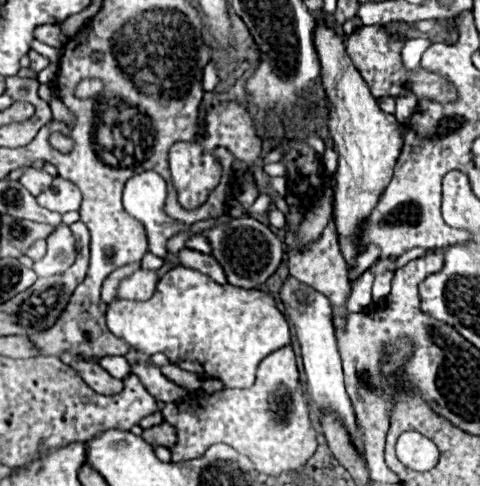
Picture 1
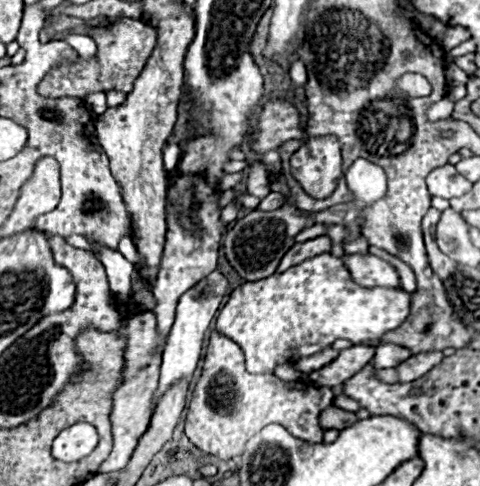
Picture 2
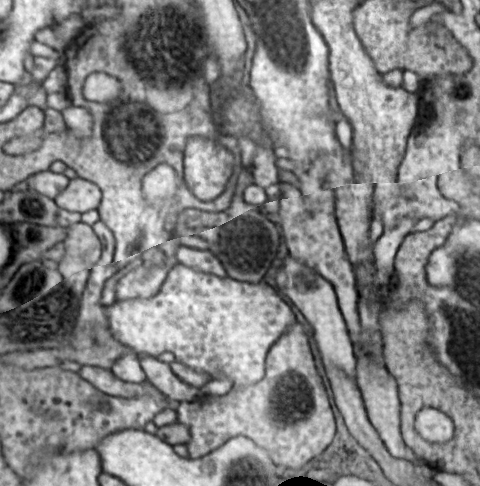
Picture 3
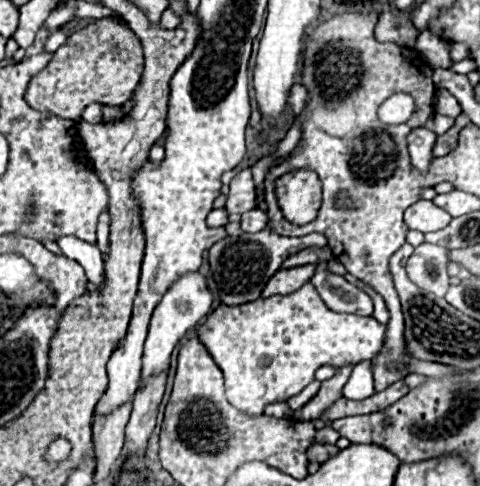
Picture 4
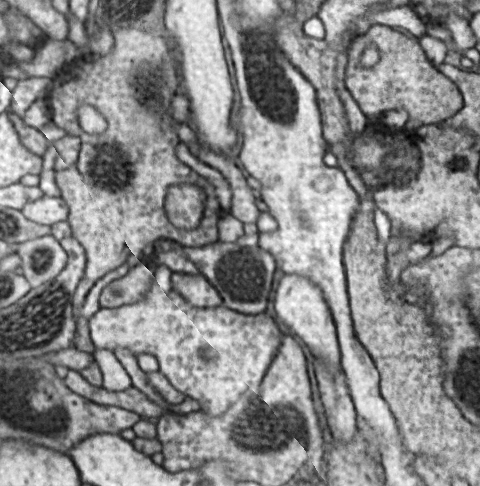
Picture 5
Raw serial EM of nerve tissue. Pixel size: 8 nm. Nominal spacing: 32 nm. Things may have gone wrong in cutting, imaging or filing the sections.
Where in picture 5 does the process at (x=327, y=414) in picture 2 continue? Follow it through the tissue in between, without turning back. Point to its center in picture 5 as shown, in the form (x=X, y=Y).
(x=148, y=447)

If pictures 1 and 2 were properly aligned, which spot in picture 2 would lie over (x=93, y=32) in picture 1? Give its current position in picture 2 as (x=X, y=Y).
(x=410, y=33)

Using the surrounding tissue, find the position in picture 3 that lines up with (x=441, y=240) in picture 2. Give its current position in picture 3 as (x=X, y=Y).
(x=96, y=252)

